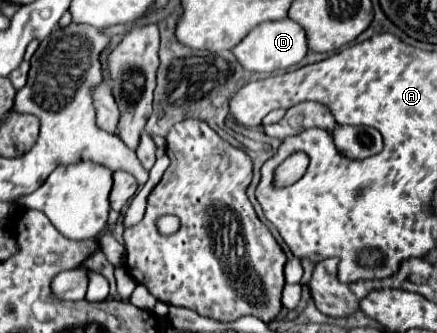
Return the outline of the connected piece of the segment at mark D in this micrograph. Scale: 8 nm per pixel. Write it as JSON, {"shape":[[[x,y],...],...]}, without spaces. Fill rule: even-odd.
{"shape":[[[280,19],[280,21],[270,21],[270,23],[260,23],[258,27],[254,27],[232,51],[238,59],[238,63],[246,69],[246,71],[254,71],[254,73],[274,73],[274,71],[284,71],[292,65],[296,65],[298,61],[304,59],[308,47],[306,47],[306,35],[304,29],[294,23],[292,19]]]}

